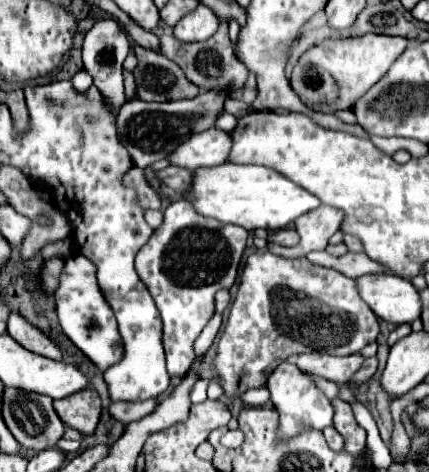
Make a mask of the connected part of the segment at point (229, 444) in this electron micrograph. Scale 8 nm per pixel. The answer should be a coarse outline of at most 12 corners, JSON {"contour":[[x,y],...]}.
{"contour":[[241,430],[227,432],[221,438],[225,448],[239,448],[243,444]]}

